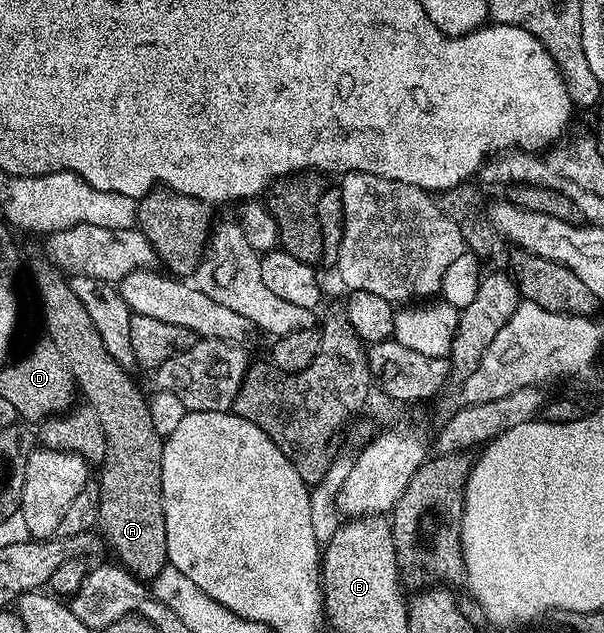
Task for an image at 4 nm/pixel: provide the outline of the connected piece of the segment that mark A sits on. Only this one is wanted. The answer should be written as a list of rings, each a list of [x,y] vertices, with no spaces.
[[[31,245],[27,249],[25,249],[25,257],[29,259],[29,271],[31,273],[31,277],[33,279],[33,283],[35,285],[35,289],[37,291],[37,295],[40,299],[39,303],[41,305],[41,315],[43,317],[43,325],[45,327],[46,338],[53,343],[55,347],[57,347],[57,351],[61,352],[61,357],[65,359],[66,365],[70,369],[70,373],[73,375],[75,379],[76,388],[78,392],[84,395],[84,402],[92,408],[95,415],[97,415],[97,419],[99,419],[99,423],[101,423],[101,428],[103,429],[103,433],[105,435],[105,453],[104,457],[99,463],[99,468],[101,468],[101,473],[99,478],[97,478],[97,484],[99,487],[99,519],[97,522],[98,532],[101,534],[103,532],[102,540],[105,542],[107,540],[107,545],[109,548],[115,552],[114,560],[118,562],[118,564],[122,565],[127,572],[131,573],[133,576],[138,577],[140,581],[144,583],[150,583],[157,574],[161,572],[163,568],[169,564],[167,560],[167,536],[165,535],[165,511],[163,510],[163,484],[161,483],[161,463],[163,462],[163,443],[164,438],[157,435],[156,427],[153,426],[152,416],[149,415],[148,409],[148,400],[146,396],[142,395],[140,389],[137,387],[136,383],[129,377],[128,373],[130,373],[124,366],[119,365],[115,360],[111,358],[107,350],[105,349],[105,345],[101,342],[101,337],[96,331],[95,326],[93,326],[92,319],[89,318],[89,315],[86,314],[85,307],[82,306],[81,301],[77,299],[75,294],[71,289],[70,282],[66,279],[62,270],[56,268],[54,264],[47,258],[46,252],[39,246],[39,248]]]

